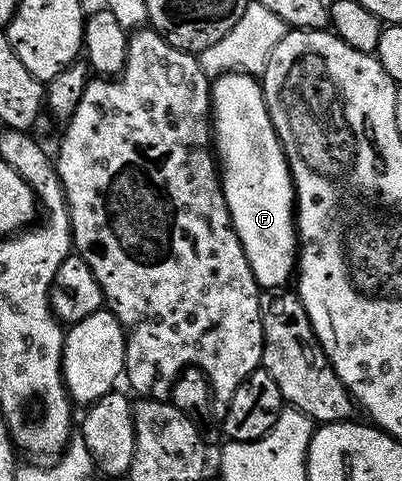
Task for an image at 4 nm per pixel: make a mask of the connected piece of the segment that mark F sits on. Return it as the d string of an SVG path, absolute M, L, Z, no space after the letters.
M228 72L218 75L210 83L210 87L213 150L221 159L223 195L227 201L227 211L231 213L231 227L237 232L239 242L249 260L249 268L259 281L260 287L286 287L283 285L290 278L292 281L297 270L295 186L291 182L291 170L287 167L283 146L269 120L262 85L250 74Z

